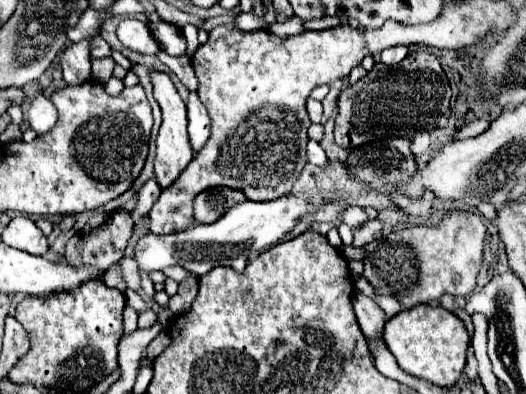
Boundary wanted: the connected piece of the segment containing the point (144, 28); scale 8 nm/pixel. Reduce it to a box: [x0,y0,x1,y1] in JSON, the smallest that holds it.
[117,18,159,54]

